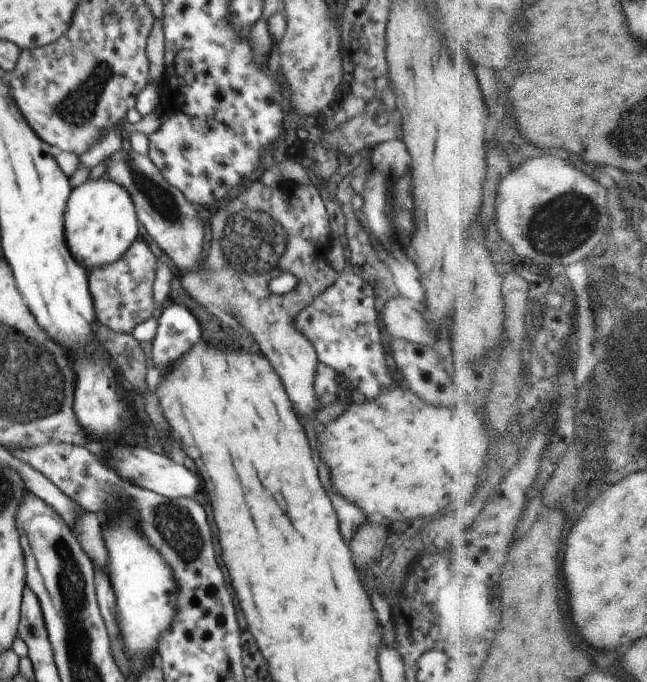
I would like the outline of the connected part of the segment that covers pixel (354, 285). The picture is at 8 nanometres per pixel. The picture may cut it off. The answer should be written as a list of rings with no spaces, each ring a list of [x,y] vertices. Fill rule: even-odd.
[[[344,270],[330,288],[326,287],[310,306],[306,306],[294,318],[296,330],[312,342],[319,362],[348,378],[353,388],[362,392],[367,400],[374,400],[392,386],[392,374],[386,362],[386,346],[378,326],[375,292],[373,285],[356,276],[354,271]]]

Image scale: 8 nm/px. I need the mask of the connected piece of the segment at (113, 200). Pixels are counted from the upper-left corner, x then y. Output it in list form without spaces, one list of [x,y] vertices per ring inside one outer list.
[[[106,176],[88,179],[72,189],[65,210],[64,230],[70,254],[87,271],[118,262],[136,239],[143,237],[130,194]]]

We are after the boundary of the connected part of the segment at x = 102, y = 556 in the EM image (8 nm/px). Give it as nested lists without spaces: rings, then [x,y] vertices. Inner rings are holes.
[[[82,510],[74,522],[76,526],[73,532],[84,552],[93,560],[96,568],[106,568],[108,556],[102,540],[102,526],[96,514]]]

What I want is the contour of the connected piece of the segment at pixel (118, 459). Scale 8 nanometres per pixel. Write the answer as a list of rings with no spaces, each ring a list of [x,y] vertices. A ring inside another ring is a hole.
[[[118,448],[112,450],[108,456],[108,464],[112,468],[116,468],[116,472],[120,474],[122,468],[122,476],[124,480],[130,483],[130,480],[142,488],[154,490],[158,494],[162,494],[164,498],[192,498],[198,488],[200,488],[200,480],[194,472],[190,472],[186,466],[180,466],[180,462],[168,458],[166,454],[158,454],[152,452],[150,448]]]

